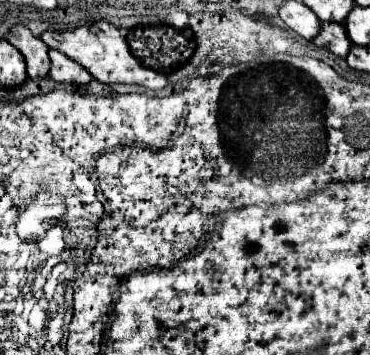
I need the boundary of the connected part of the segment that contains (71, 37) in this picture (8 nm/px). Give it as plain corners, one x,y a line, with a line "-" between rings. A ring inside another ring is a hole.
98,22
90,28
82,26
82,28
76,28
70,32
44,32
42,40
50,48
60,50
68,58
72,58
74,62
84,66
92,74
92,78
96,78
102,84
138,84
138,86
144,86
148,90
164,90
170,84
168,76
158,74
152,68
142,66
130,50
128,32
116,28
108,22

